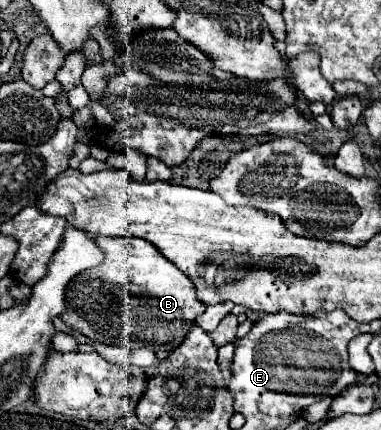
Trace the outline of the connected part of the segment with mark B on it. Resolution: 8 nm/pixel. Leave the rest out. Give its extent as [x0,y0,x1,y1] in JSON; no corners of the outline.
[62,237,206,357]

